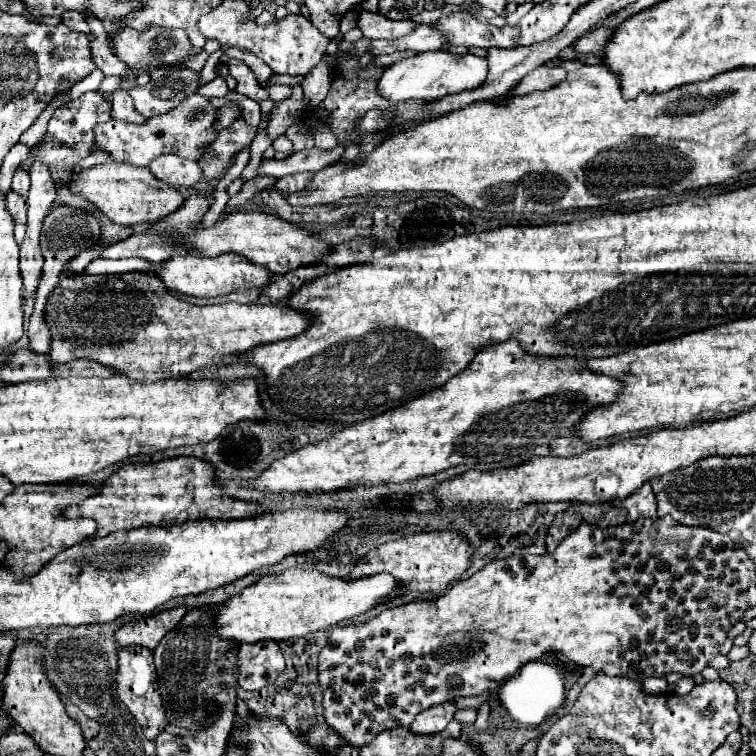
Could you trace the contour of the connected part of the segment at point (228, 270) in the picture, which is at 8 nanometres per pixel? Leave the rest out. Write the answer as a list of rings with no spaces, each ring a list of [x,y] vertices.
[[[227,253],[227,255],[219,255],[219,257],[173,255],[155,267],[155,275],[163,281],[163,285],[169,293],[189,295],[189,297],[219,297],[219,295],[227,295],[233,289],[239,289],[245,283],[263,287],[269,283],[271,273],[269,273],[269,269],[259,269],[259,265],[247,263],[247,259],[239,257],[237,253]]]

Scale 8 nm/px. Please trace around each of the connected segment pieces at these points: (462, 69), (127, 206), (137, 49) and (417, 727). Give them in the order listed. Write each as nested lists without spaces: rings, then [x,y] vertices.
[[[427,51],[427,53],[419,53],[415,57],[401,59],[401,61],[395,61],[393,65],[389,65],[377,83],[377,91],[381,97],[385,97],[389,101],[407,101],[407,99],[435,101],[435,99],[451,95],[451,93],[475,89],[475,87],[483,85],[485,79],[487,79],[487,59],[485,57],[475,57],[471,53],[451,55],[447,51]]]
[[[107,161],[75,173],[69,183],[69,191],[93,203],[101,213],[109,217],[109,221],[127,227],[153,225],[155,221],[161,221],[169,213],[177,211],[185,201],[175,187],[155,179],[147,167],[135,167],[115,161]]]
[[[123,29],[123,31],[117,31],[113,37],[111,37],[111,49],[115,53],[117,59],[121,59],[129,69],[133,71],[151,71],[151,69],[173,69],[175,65],[183,63],[189,55],[189,41],[187,41],[187,35],[181,31],[181,29],[171,29],[171,31],[165,31],[165,29],[149,29],[147,33],[139,35],[135,33],[133,29]]]
[[[443,703],[443,705],[429,707],[415,717],[411,731],[413,733],[437,733],[443,727],[447,727],[447,723],[453,719],[455,711],[457,711],[455,703]]]

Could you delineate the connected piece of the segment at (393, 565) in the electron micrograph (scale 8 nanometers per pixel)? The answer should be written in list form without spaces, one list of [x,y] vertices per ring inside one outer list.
[[[431,531],[431,533],[419,533],[411,535],[399,541],[385,543],[373,551],[369,551],[365,557],[361,557],[351,573],[349,579],[359,579],[359,577],[371,577],[377,573],[389,573],[395,577],[399,589],[403,593],[441,593],[445,587],[453,581],[457,581],[469,567],[471,563],[473,549],[469,547],[467,539],[459,533],[453,531]]]

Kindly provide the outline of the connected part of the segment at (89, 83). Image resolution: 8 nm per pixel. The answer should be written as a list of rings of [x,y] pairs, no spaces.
[[[90,73],[83,80],[73,85],[73,87],[69,90],[68,98],[76,99],[86,92],[97,91],[103,79],[104,74]]]

